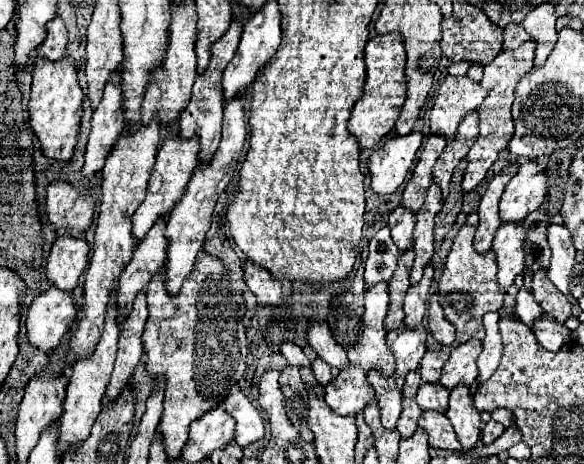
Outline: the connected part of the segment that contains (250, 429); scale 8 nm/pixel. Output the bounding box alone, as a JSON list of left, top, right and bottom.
[225,392,265,446]

